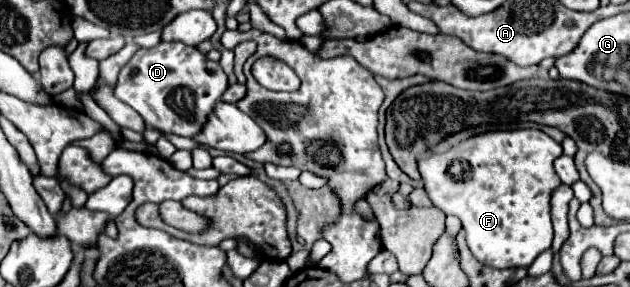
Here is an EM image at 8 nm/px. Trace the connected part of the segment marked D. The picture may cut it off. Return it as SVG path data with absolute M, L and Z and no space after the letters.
M159 42L155 48L137 50L121 68L115 96L133 106L147 126L189 138L203 128L207 114L221 100L225 88L227 76L219 62L211 62L197 48L185 46L183 42Z

